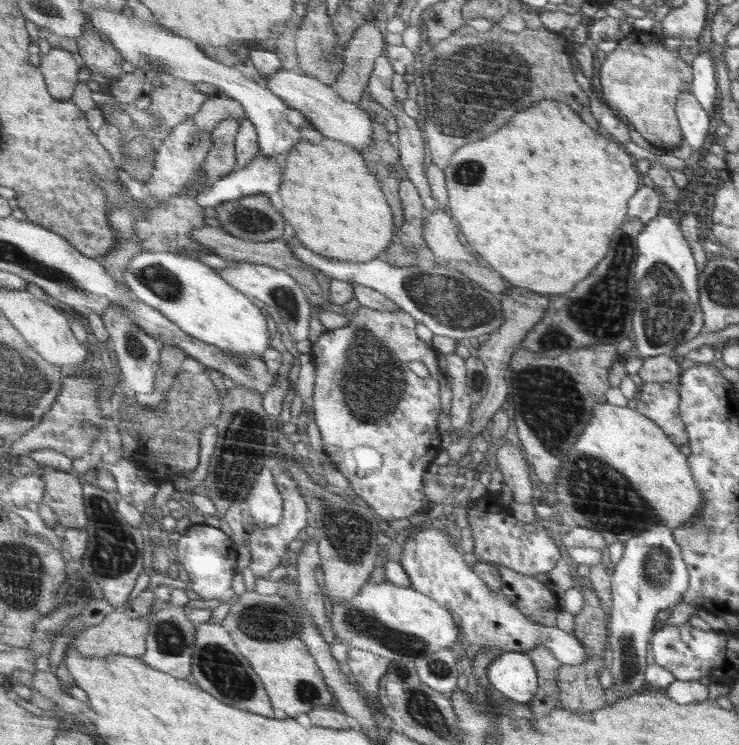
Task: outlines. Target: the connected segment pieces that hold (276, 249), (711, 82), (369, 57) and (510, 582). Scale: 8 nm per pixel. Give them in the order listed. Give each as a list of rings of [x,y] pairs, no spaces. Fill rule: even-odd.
[[[208,225],[194,231],[191,236],[193,236],[195,240],[198,240],[198,245],[206,246],[206,249],[214,250],[212,253],[222,257],[223,259],[234,262],[248,262],[248,264],[260,264],[270,266],[277,270],[282,270],[286,272],[286,274],[290,275],[296,283],[306,285],[314,293],[320,294],[319,292],[321,291],[321,287],[317,282],[314,270],[309,266],[304,265],[299,258],[296,258],[292,249],[288,247],[288,242],[283,239],[267,241],[264,243],[252,243],[235,238],[220,227],[213,228]]]
[[[702,50],[691,57],[694,69],[693,85],[691,91],[698,99],[699,105],[710,114],[718,111],[719,90],[715,75],[714,56],[710,50]]]
[[[373,20],[354,33],[344,50],[344,70],[332,84],[337,95],[346,102],[358,104],[369,83],[377,58],[385,54],[384,38]]]
[[[498,566],[504,586],[501,592],[524,616],[544,626],[556,626],[556,616],[563,610],[557,603],[557,590],[547,573],[526,576],[505,566]]]

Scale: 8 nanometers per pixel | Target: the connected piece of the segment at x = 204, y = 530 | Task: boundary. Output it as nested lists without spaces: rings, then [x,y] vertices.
[[[192,525],[176,543],[177,550],[172,555],[173,559],[188,573],[189,583],[186,588],[196,592],[204,600],[220,600],[222,603],[231,603],[236,599],[232,590],[232,583],[236,569],[238,546],[230,539],[228,530],[224,527],[216,528],[211,525]]]

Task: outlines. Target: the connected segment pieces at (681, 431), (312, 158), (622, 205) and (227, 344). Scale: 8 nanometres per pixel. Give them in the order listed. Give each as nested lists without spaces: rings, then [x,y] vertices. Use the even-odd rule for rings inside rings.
[[[675,382],[644,383],[639,388],[636,406],[638,412],[650,417],[650,420],[657,421],[677,446],[689,444],[685,423],[680,418],[680,400]]]
[[[328,137],[315,143],[300,141],[283,156],[283,164],[285,172],[278,190],[283,202],[281,214],[290,221],[297,240],[305,248],[330,260],[362,263],[376,259],[380,252],[390,246],[394,234],[393,212],[386,204],[380,182],[365,164],[360,151],[352,145]]]
[[[542,100],[542,104],[534,104],[534,108],[526,108],[526,112],[518,112],[502,132],[494,132],[494,136],[488,136],[486,140],[478,140],[474,144],[468,144],[466,148],[458,148],[458,156],[443,170],[445,174],[445,187],[448,195],[448,207],[452,213],[456,225],[460,229],[460,235],[464,243],[471,250],[476,250],[494,270],[498,270],[508,282],[514,286],[528,288],[532,292],[544,295],[566,294],[574,288],[576,282],[586,278],[590,270],[604,258],[608,252],[608,244],[612,240],[612,234],[624,224],[628,200],[634,196],[634,192],[640,186],[638,170],[632,162],[632,155],[626,154],[618,142],[610,142],[604,136],[590,130],[566,104],[554,100]]]
[[[142,251],[123,272],[137,299],[159,310],[186,334],[224,351],[262,356],[270,345],[260,310],[221,274],[179,253]]]

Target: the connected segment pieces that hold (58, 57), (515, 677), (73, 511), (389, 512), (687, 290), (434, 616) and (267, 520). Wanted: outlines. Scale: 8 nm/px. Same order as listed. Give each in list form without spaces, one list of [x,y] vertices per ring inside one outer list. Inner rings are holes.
[[[55,47],[42,58],[41,69],[45,73],[52,96],[57,99],[71,99],[80,84],[81,70],[72,52]]]
[[[520,651],[500,653],[486,674],[492,689],[518,705],[530,703],[540,687],[532,657]]]
[[[48,470],[43,473],[46,495],[42,502],[58,513],[61,524],[70,528],[87,528],[89,512],[85,503],[85,482],[75,471]]]
[[[354,304],[355,309],[349,316],[349,322],[342,328],[334,330],[326,330],[324,334],[318,338],[316,343],[312,343],[310,356],[315,364],[315,383],[313,386],[313,398],[310,401],[312,405],[313,419],[319,428],[321,444],[323,444],[325,453],[334,466],[342,473],[350,483],[351,491],[365,500],[374,512],[378,513],[387,521],[400,520],[400,518],[416,518],[418,512],[426,506],[428,499],[424,493],[422,484],[422,474],[427,470],[433,469],[434,457],[443,452],[441,449],[441,434],[438,431],[438,420],[442,420],[442,364],[438,364],[438,360],[442,360],[439,356],[438,348],[434,345],[422,342],[416,336],[417,320],[404,311],[379,311],[362,305]],[[418,360],[428,367],[430,376],[422,376],[422,372],[414,372],[414,364],[418,364]]]
[[[663,210],[644,226],[636,244],[633,353],[644,358],[671,355],[678,346],[702,332],[703,310],[698,304],[696,278],[699,269],[696,258],[692,258],[693,250],[690,250],[683,230],[678,230],[678,224]]]
[[[386,580],[380,584],[366,584],[352,600],[335,602],[332,600],[333,617],[332,628],[336,638],[345,642],[352,649],[360,649],[373,652],[391,661],[408,659],[415,661],[417,658],[434,654],[443,648],[452,649],[456,644],[456,638],[460,628],[454,617],[445,605],[438,604],[433,597],[418,592],[412,587],[398,586]]]
[[[263,469],[256,475],[250,496],[245,498],[245,515],[250,515],[250,520],[262,525],[263,528],[271,527],[281,521],[283,515],[283,500],[278,494],[275,478],[270,469]]]

